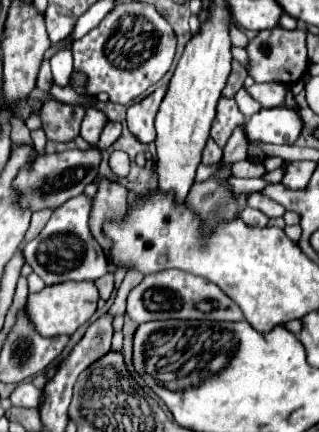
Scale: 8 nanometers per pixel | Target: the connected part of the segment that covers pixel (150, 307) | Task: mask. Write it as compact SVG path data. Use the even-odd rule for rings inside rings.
M168 269L162 273L152 273L142 279L128 295L126 315L134 323L158 321L158 319L210 319L210 321L240 321L240 307L224 295L218 285L210 283L204 277L196 277L192 273L184 273L180 269Z

